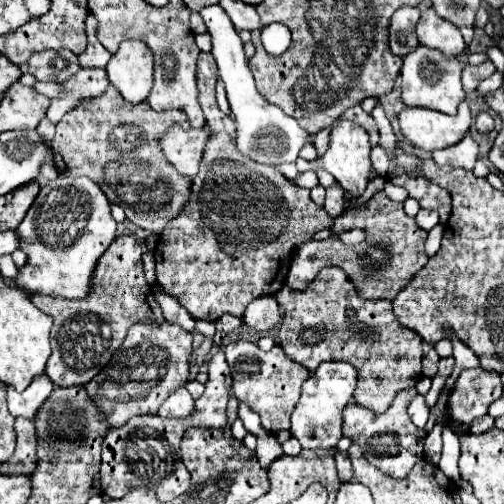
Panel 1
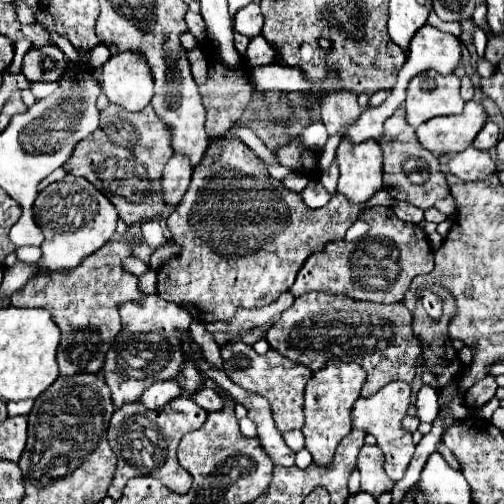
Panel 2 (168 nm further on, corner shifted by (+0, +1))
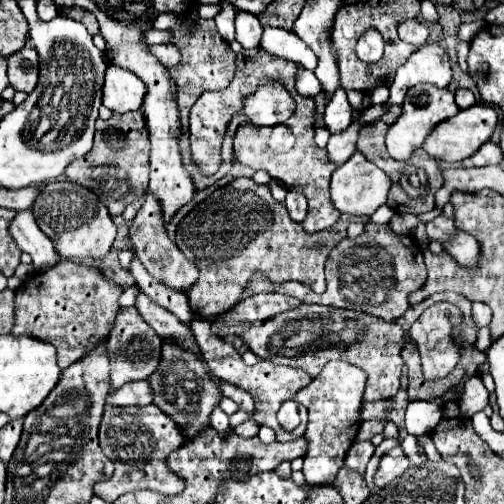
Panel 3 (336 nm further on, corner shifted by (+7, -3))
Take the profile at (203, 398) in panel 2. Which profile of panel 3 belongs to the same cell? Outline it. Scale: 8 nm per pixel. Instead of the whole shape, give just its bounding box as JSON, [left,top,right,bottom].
[212,408,232,434]

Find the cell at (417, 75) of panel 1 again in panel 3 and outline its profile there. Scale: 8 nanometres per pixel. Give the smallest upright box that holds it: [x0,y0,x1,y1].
[386,84,458,160]

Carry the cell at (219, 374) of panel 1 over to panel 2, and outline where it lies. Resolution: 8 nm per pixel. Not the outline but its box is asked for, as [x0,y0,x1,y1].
[107,396,207,500]

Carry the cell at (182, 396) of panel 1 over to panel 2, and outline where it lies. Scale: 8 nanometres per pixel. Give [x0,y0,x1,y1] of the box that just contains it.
[141,380,179,408]

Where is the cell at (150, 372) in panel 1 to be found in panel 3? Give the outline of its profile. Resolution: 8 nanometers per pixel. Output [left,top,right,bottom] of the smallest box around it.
[108,308,160,388]

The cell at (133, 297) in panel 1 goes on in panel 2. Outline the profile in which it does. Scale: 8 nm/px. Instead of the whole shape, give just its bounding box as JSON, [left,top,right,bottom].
[11,240,143,374]

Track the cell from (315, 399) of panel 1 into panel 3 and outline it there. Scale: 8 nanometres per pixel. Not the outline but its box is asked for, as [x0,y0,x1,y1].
[296,360,366,484]

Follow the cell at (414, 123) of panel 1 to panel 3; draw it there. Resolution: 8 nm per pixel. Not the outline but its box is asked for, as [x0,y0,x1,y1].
[424,104,498,162]

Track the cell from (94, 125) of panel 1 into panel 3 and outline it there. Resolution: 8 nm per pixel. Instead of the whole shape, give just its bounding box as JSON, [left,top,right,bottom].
[66,112,150,216]

